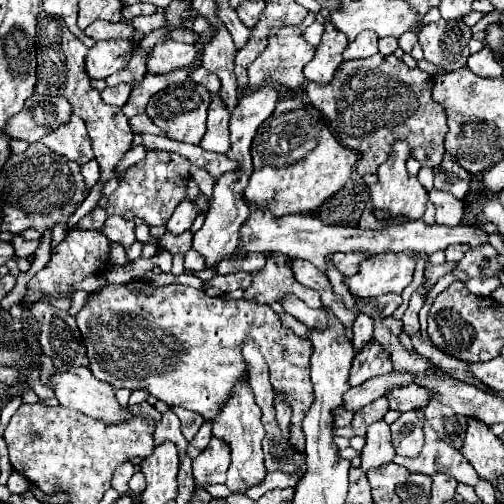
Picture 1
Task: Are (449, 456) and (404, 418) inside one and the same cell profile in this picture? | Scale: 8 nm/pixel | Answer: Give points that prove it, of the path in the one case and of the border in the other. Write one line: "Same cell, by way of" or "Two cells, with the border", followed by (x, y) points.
Two cells, with the border (396, 456), (403, 456), (408, 458), (415, 458), (416, 456), (419, 456), (419, 453), (421, 452), (423, 445), (425, 444), (425, 419)

